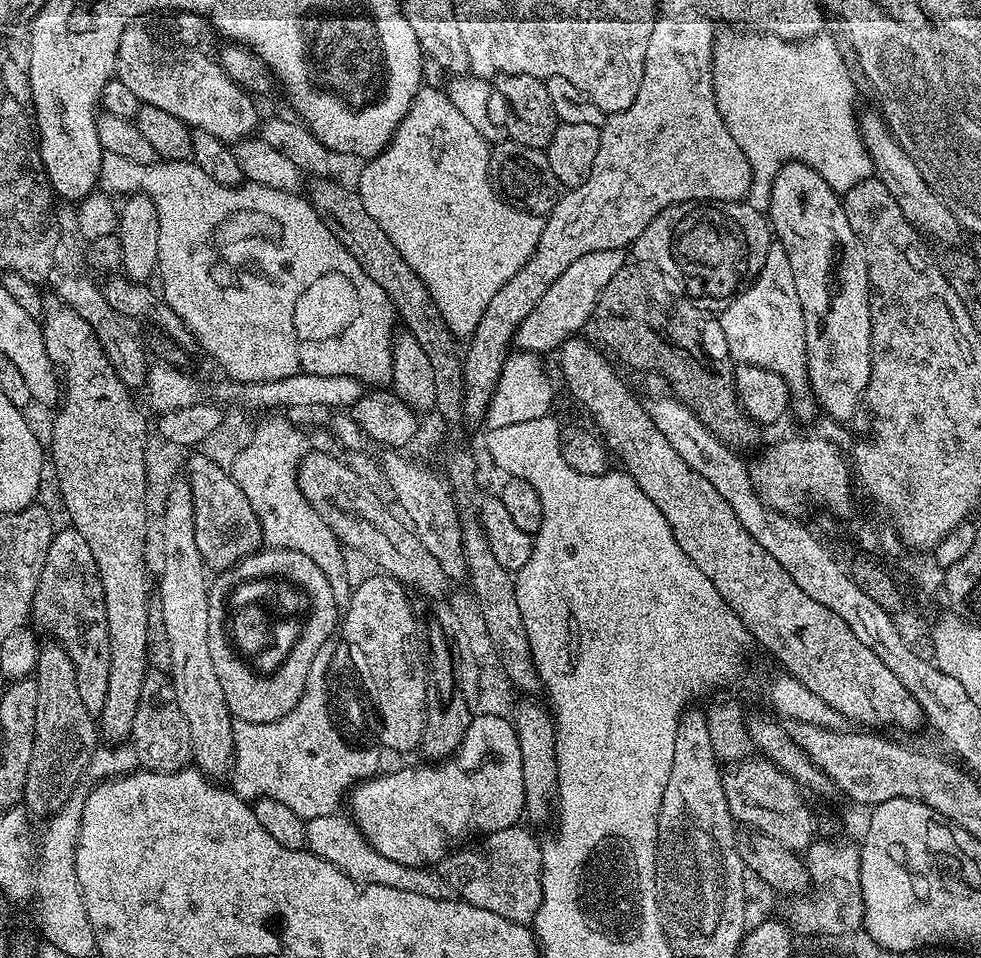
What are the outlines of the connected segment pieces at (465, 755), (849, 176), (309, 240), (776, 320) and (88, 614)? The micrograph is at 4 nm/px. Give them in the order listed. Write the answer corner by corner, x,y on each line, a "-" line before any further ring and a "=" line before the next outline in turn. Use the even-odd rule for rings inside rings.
489,714
473,715
470,722
470,730
466,732
466,738
462,740
456,752
439,762
423,763
418,765
417,768
400,768
397,772
386,773
387,771
385,771
383,774
371,776
369,780
362,780
355,785
350,793
350,804
352,800
351,819
362,833
364,839
368,841
368,845
374,850
378,850
378,854
382,854
394,862
402,862
406,866
414,866
415,868
436,866
449,852
459,849
463,845
460,844
463,840
468,840
471,836
478,835
479,832
487,834
498,830
506,830
519,821
516,820
519,816
523,817
525,815
524,787
522,786
522,750
518,750
518,734
511,719
=
752,30
728,31
732,32
724,32
721,36
719,33
712,46
714,94
726,130
730,130
734,142
742,146
746,162
750,162
752,185
746,197
747,204
767,213
774,178
780,167
792,160
801,160
820,172
838,194
850,191
858,182
873,179
872,156
860,137
852,72
839,46
827,34
812,36
809,40
784,40
781,36
757,34
=
105,152
100,167
101,181
107,180
140,180
139,187
151,198
158,210
158,280
160,276
160,288
163,303
178,314
178,318
184,320
184,325
192,331
195,343
201,344
233,380
246,382
258,382
259,380
277,380
278,378
290,378
299,369
310,374
346,374
367,382
372,386
380,384
392,375
392,341
394,331
392,327
398,324
398,315
393,307
392,300
386,294
386,290
374,282
362,270
362,266
354,258
354,254
346,246
342,246
332,231
318,218
303,195
296,192
283,192
277,188
271,188
265,184
251,182
241,183
239,186
219,184
206,174
191,159
166,160
154,164
139,164
128,161
119,154
=
779,242
773,243
766,254
766,262
756,281
741,296
724,305
724,311
719,313
718,319
722,326
722,334
726,334
726,346
733,361
772,370
788,384
789,393
809,391
802,302
798,302
798,290
794,290
794,273
790,270
790,258
=
65,526
61,532
59,529
53,535
50,550
46,550
46,566
42,566
42,574
38,578
38,590
34,594
30,620
37,629
45,628
48,631
47,635
72,655
72,661
78,674
78,690
82,694
82,702
86,702
86,706
93,714
99,714
106,706
106,694
110,686
112,666
106,602
104,601
102,578
98,566
94,562
94,554
90,554
90,546
86,543
86,538
82,538
82,534
78,534
78,530
74,527

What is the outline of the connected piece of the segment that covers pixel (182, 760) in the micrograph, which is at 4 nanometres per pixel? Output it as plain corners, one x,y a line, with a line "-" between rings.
152,672
145,677
131,739
135,759
145,771
178,772
191,763
194,753
190,726
167,675

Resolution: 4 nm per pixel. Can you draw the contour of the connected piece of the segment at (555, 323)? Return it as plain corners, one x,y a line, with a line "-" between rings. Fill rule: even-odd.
618,248
594,250
594,254
582,254
578,262
570,262
570,266
566,266
566,270
562,270
562,274
554,278
546,294
542,294
538,306
534,306
534,310
530,310
530,314
526,314
524,321
516,328
515,347
521,352
555,353
560,345
583,333
580,331
587,324
589,327
598,298
602,290
606,290
606,282
610,282
610,278
614,278
614,274
618,274
618,270
624,268
624,255
625,253

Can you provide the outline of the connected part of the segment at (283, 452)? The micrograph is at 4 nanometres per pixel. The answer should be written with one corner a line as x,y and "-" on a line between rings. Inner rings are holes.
276,416
273,420
262,421
253,430
252,437
247,437
246,443
234,458
230,471
242,494
250,498
254,514
258,514
264,530
264,544
273,548
289,548
309,555
314,566
322,570
324,579
333,587
337,603
344,606
352,597
353,590
353,585
348,584
348,568
344,565
345,549
332,532
331,526
320,517
318,510
310,506
296,480
300,462
309,451
310,445
304,437
303,430

